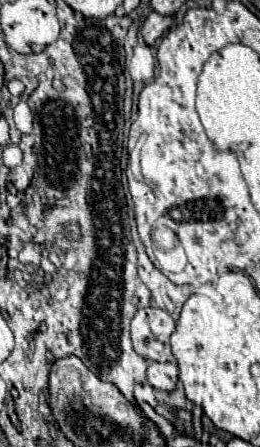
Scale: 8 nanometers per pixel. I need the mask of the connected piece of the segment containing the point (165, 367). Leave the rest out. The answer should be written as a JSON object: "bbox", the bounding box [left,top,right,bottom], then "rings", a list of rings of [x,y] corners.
{"bbox":[147,362,177,390],"rings":[[[149,362],[147,364],[147,382],[155,390],[173,390],[177,382],[177,366],[171,362]]]}

